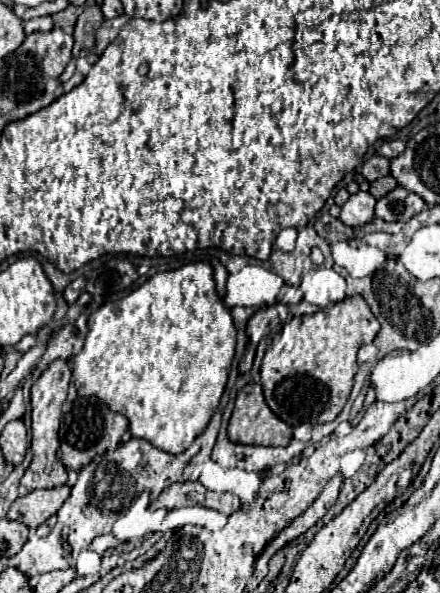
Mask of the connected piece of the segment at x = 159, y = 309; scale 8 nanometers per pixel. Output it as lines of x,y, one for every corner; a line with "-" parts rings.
198,261
198,263
188,263
184,267
178,267
174,271
156,273
144,285
140,285
136,291
126,295
124,299
114,301
114,303
106,303
96,313
92,313
90,319
88,319
88,335
86,335
84,347
72,359
74,361
72,377
74,377
74,383
76,383
76,389
78,389
80,397
96,395
98,399
106,401
106,405
110,405
110,409
114,409
116,413
126,415
128,421
130,421
132,437
146,439
152,445
156,445
158,449
168,451
168,453
182,453
182,449
188,449
190,443
198,437
198,433
202,433
202,429
206,429
210,417
214,415
214,411
220,403
220,397
222,397
226,381
228,381
228,373
230,373
230,365
232,365
232,357
234,357
234,347
236,347
236,329
232,327
230,309
224,305
224,301
216,293
214,269
208,261

